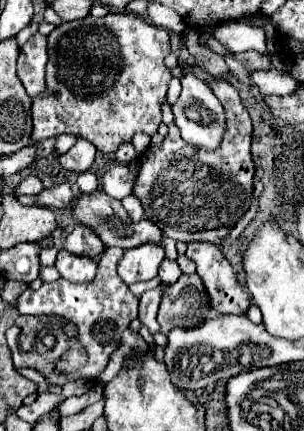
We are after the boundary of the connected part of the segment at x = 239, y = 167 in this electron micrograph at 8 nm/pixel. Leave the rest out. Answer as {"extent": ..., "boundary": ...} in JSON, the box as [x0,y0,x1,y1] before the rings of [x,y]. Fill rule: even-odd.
{"extent":[133,80,255,244],"boundary":[[[215,80],[209,86],[215,92],[215,96],[221,100],[225,114],[227,114],[227,132],[225,132],[223,144],[215,152],[209,152],[203,148],[197,150],[195,146],[189,146],[181,140],[181,136],[173,124],[173,126],[169,126],[169,134],[165,136],[163,144],[157,150],[153,150],[151,154],[143,154],[141,174],[135,180],[135,188],[133,188],[133,194],[141,200],[143,208],[145,208],[145,218],[155,222],[163,230],[165,236],[169,236],[173,240],[181,240],[181,242],[201,240],[201,242],[221,244],[223,238],[227,236],[227,232],[249,210],[251,198],[253,198],[253,172],[255,172],[255,168],[253,168],[253,160],[249,154],[251,118],[249,118],[245,106],[241,104],[237,90],[227,80]]]}

